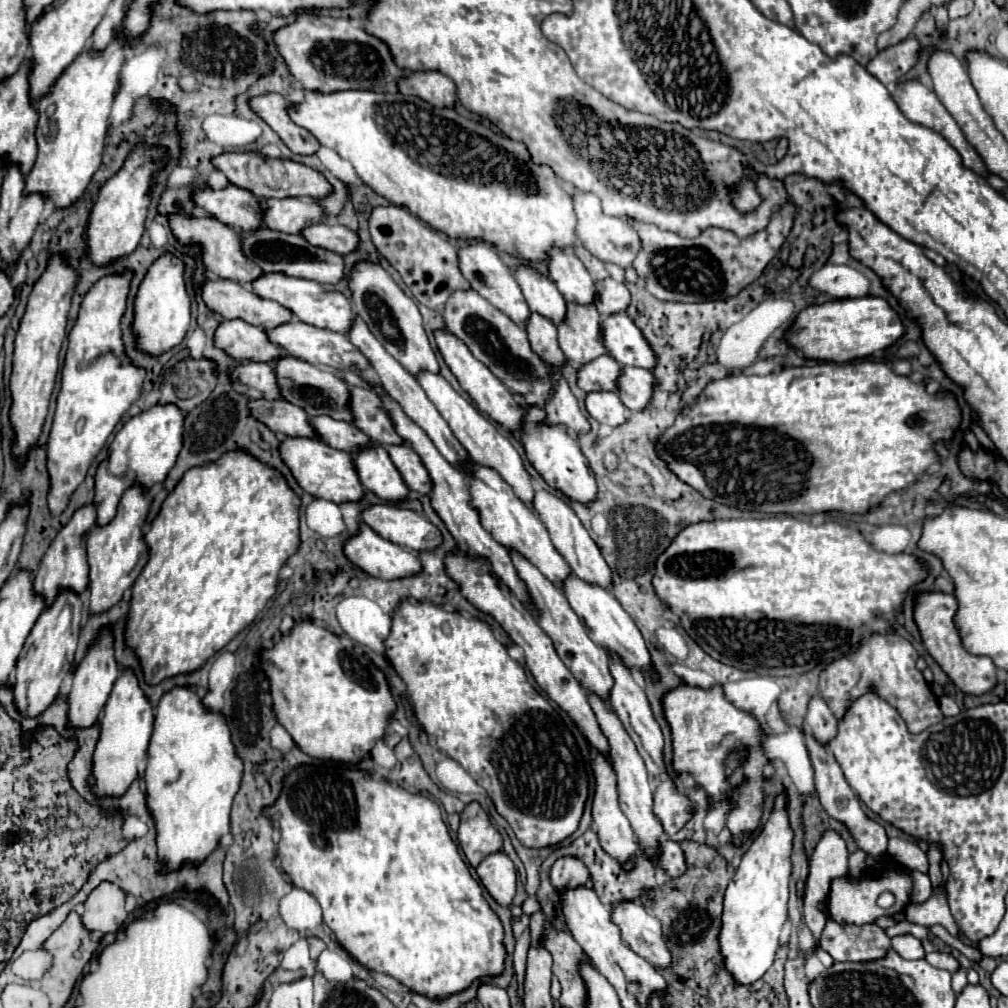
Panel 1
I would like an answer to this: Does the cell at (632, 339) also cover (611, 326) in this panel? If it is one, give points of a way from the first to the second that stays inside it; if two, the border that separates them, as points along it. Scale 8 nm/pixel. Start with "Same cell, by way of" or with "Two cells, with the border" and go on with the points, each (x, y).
Same cell, by way of (622, 331)

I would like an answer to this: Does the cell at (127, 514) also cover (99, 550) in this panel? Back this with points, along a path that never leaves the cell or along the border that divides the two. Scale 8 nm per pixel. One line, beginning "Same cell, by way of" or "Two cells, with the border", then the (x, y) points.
Same cell, by way of (103, 553)

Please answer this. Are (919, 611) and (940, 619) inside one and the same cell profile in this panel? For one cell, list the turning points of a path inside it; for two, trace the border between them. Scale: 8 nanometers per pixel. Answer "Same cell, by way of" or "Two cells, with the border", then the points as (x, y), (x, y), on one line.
Same cell, by way of (927, 621)

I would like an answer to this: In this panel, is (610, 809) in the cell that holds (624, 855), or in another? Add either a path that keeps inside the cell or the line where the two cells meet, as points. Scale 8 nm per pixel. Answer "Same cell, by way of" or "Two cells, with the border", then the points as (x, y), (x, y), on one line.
Same cell, by way of (620, 845)

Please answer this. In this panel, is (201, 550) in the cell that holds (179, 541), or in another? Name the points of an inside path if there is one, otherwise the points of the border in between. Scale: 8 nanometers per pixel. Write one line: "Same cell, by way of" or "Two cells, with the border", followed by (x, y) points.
Same cell, by way of (199, 535)

